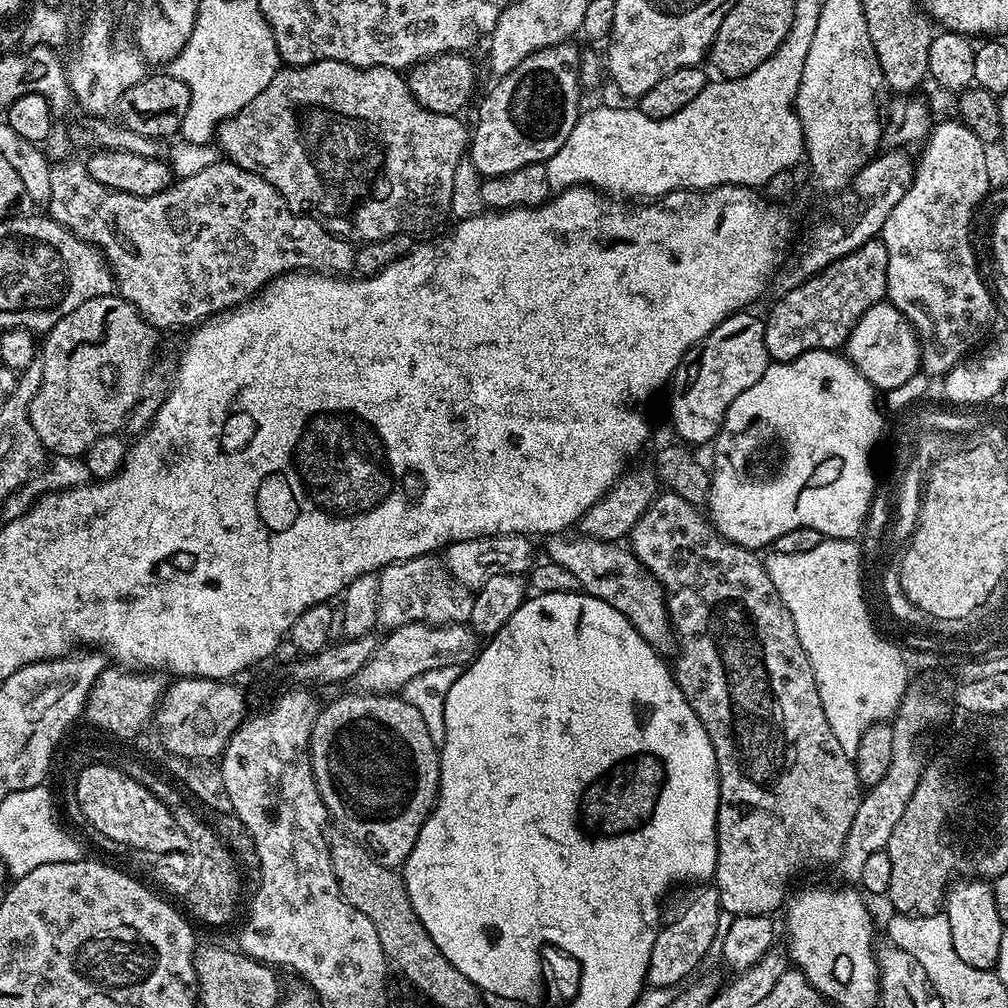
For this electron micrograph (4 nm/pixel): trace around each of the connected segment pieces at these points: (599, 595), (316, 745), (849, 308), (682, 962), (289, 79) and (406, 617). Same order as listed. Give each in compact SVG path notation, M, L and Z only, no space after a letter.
M552 534L547 537L547 559L558 566L566 566L566 570L578 578L581 589L591 599L600 600L606 608L618 610L618 614L626 618L630 626L634 626L637 637L647 647L660 654L670 651L672 640L674 644L674 629L664 589L644 569L634 553L616 542L595 540L583 534L568 535L572 534Z
M351 695L340 696L325 708L323 705L312 721L310 751L314 782L329 817L337 820L345 833L371 850L378 862L399 869L412 855L418 834L440 795L441 749L434 738L430 738L422 714L399 695Z
M877 238L858 246L850 254L826 266L817 276L783 293L780 301L768 312L763 321L768 359L772 362L793 360L807 352L836 350L847 345L853 326L872 304L885 299L886 246Z
M706 886L684 910L684 912L670 924L665 923L656 933L652 940L650 962L647 963L646 982L649 987L674 988L674 985L686 979L703 960L704 956L711 953L713 944L719 939L722 922L722 909L720 906L720 893L714 886Z
M319 60L313 64L281 67L260 94L255 95L246 106L242 106L237 113L221 122L215 131L214 140L221 153L231 163L270 182L270 186L274 186L274 190L282 194L282 198L295 212L315 216L333 236L338 236L341 240L367 242L388 238L399 232L417 234L416 232L422 231L423 228L430 227L435 220L449 215L454 173L460 160L466 156L466 149L470 144L469 129L464 129L460 119L459 115L434 114L423 108L414 98L414 94L410 94L407 79L395 68L359 68L341 60Z
M432 554L416 556L380 569L376 576L376 622L381 629L391 630L407 624L459 624L470 620L473 593L457 586L445 568L445 561L436 558Z

